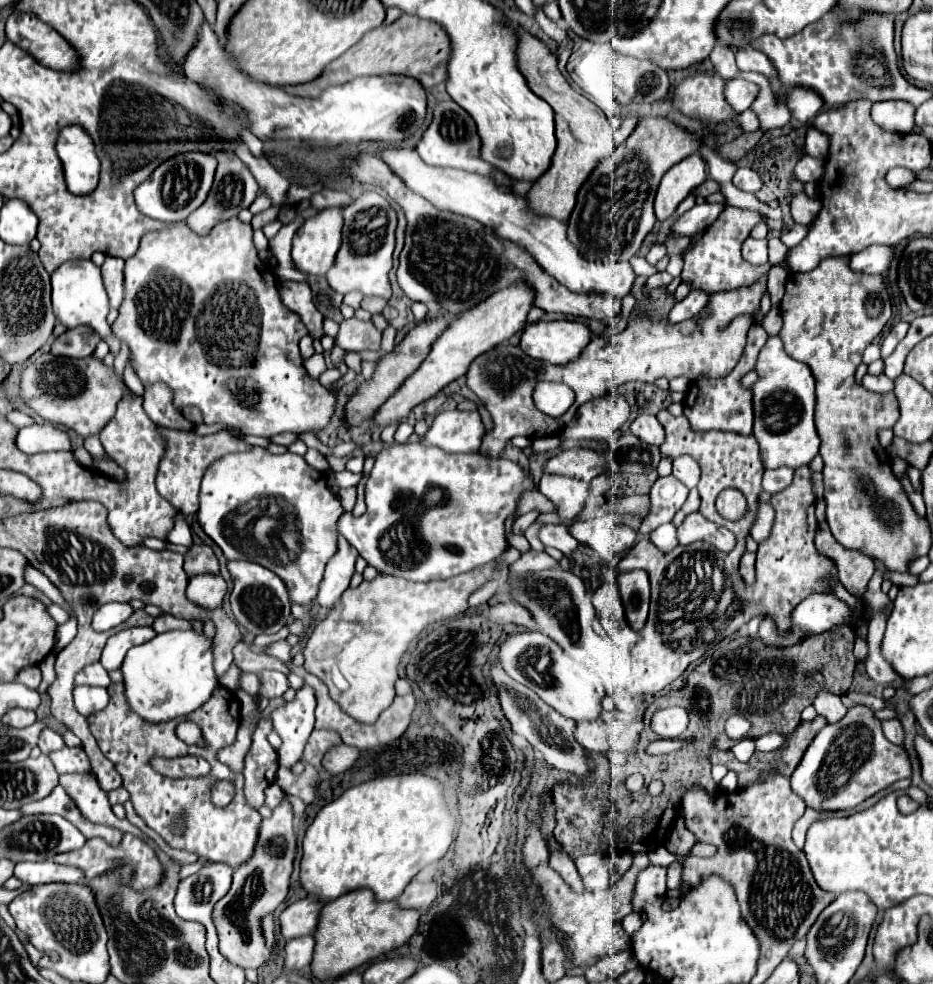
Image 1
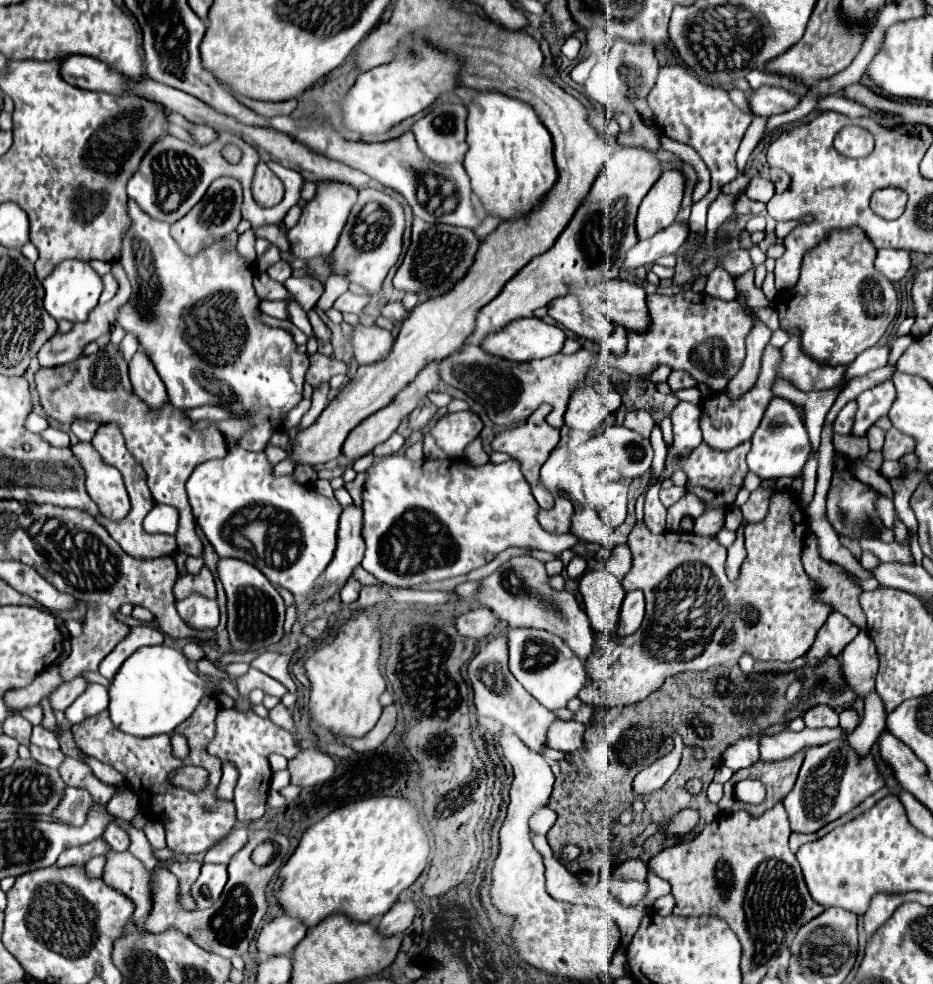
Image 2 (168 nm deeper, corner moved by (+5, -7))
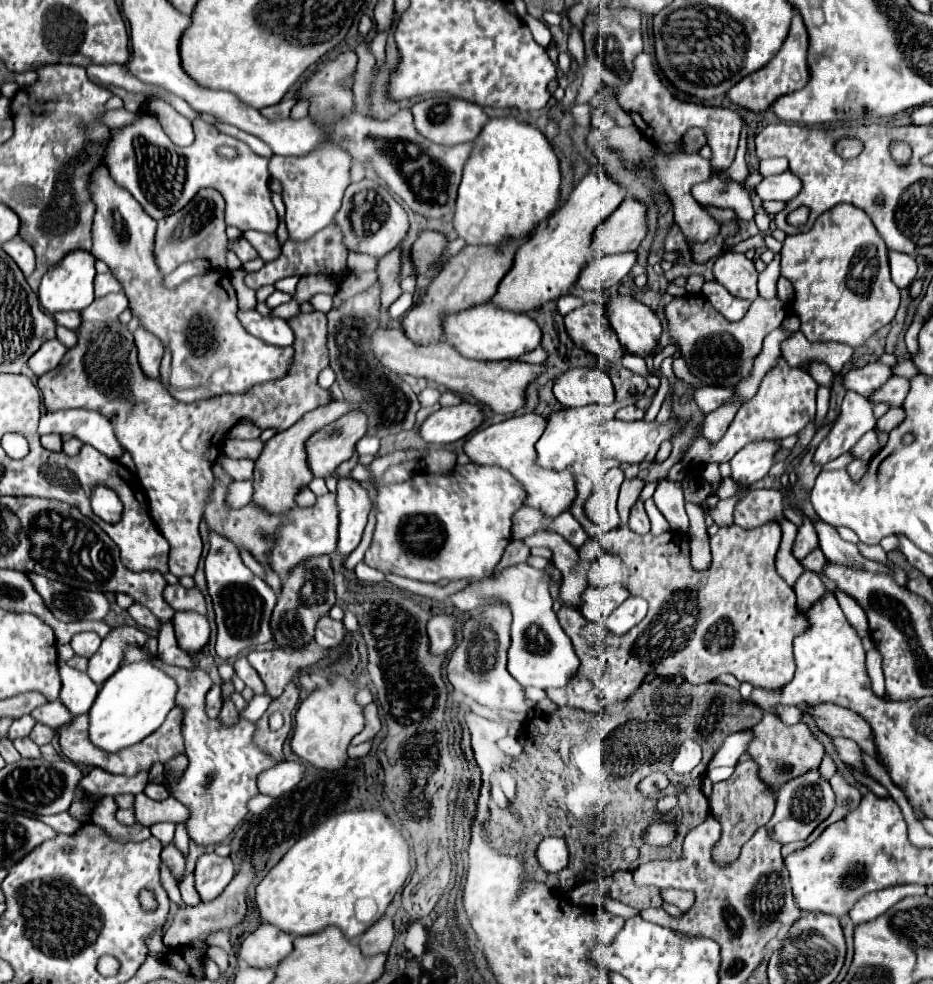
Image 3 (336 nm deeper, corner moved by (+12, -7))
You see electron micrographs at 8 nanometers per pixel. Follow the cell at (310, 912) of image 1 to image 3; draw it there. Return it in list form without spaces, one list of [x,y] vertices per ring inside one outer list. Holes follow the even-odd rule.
[[[260,924],[240,944],[238,960],[250,968],[276,968],[292,952],[292,936],[270,926]]]

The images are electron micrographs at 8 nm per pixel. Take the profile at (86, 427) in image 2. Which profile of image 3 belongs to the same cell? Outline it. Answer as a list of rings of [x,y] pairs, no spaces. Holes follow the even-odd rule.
[[[56,410],[46,412],[40,418],[38,434],[68,434],[76,436],[82,442],[94,446],[108,458],[118,458],[122,454],[122,446],[118,444],[108,418],[104,418],[98,410]]]

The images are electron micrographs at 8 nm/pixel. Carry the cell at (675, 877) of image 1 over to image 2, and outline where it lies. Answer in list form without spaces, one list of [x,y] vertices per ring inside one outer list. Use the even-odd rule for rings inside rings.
[[[665,894],[665,896],[661,896],[661,898],[657,898],[655,900],[655,904],[653,904],[653,908],[657,910],[657,912],[661,912],[661,914],[669,914],[671,910],[673,910],[673,896],[671,894]]]

